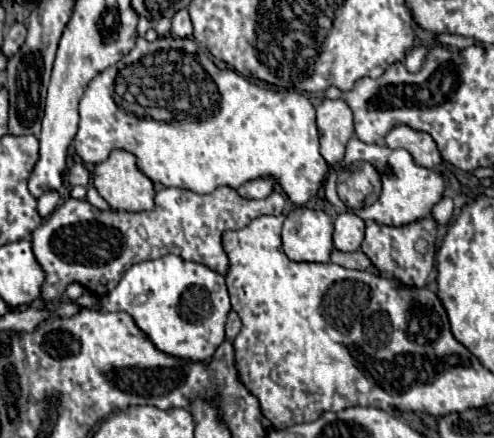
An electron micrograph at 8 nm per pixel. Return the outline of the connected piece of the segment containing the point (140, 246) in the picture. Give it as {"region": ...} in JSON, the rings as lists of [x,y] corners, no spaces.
{"region":[[[219,186],[211,194],[193,194],[183,188],[163,188],[157,192],[157,204],[149,212],[101,212],[89,202],[65,200],[61,206],[49,214],[41,226],[33,232],[33,254],[45,272],[45,282],[41,286],[41,300],[57,300],[65,294],[71,282],[79,282],[95,296],[109,294],[121,280],[121,276],[137,262],[161,258],[165,254],[177,254],[183,260],[205,264],[207,268],[225,274],[229,268],[227,254],[221,246],[221,234],[225,230],[245,228],[251,220],[265,214],[265,200],[241,198],[235,188]]]}

